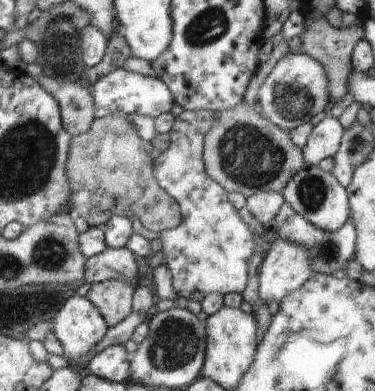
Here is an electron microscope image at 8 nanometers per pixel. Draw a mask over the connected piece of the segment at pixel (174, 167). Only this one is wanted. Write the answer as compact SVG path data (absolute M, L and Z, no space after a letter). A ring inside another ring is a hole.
M183 110L175 117L169 132L168 148L153 161L156 165L154 178L162 190L178 203L181 223L176 228L155 233L147 231L140 218L130 218L135 234L139 233L149 241L161 241L165 254L161 265L171 272L175 293L200 302L213 292L223 296L227 293L241 294L247 283L247 261L255 247L251 239L253 235L227 199L226 189L210 177L204 165L204 137L216 124L216 119L217 113L209 110Z

